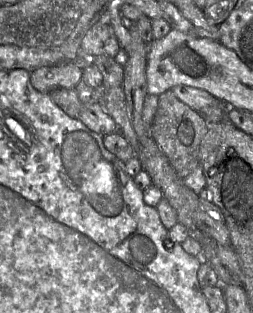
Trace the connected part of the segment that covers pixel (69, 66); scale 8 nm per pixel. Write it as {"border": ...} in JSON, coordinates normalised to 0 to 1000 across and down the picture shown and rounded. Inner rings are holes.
{"border":[[[308,198],[158,214],[119,230],[119,262],[146,291],[186,300],[229,281],[292,284],[324,256],[324,214]]]}

